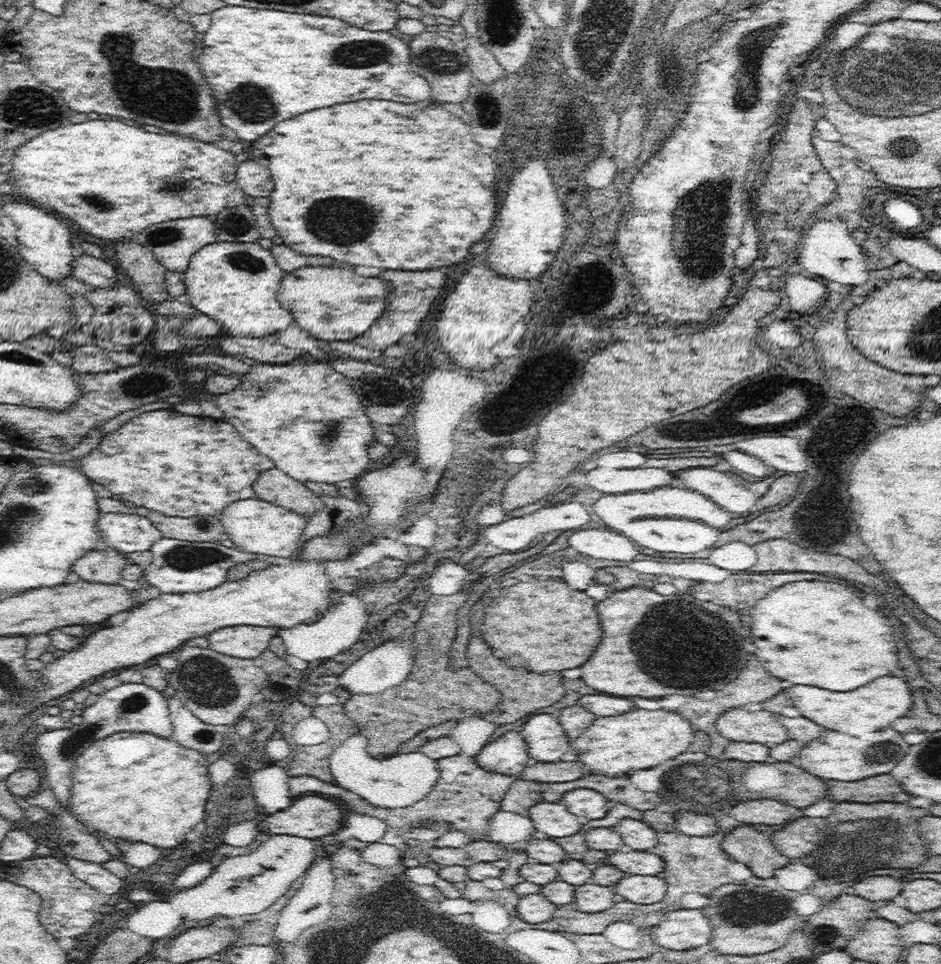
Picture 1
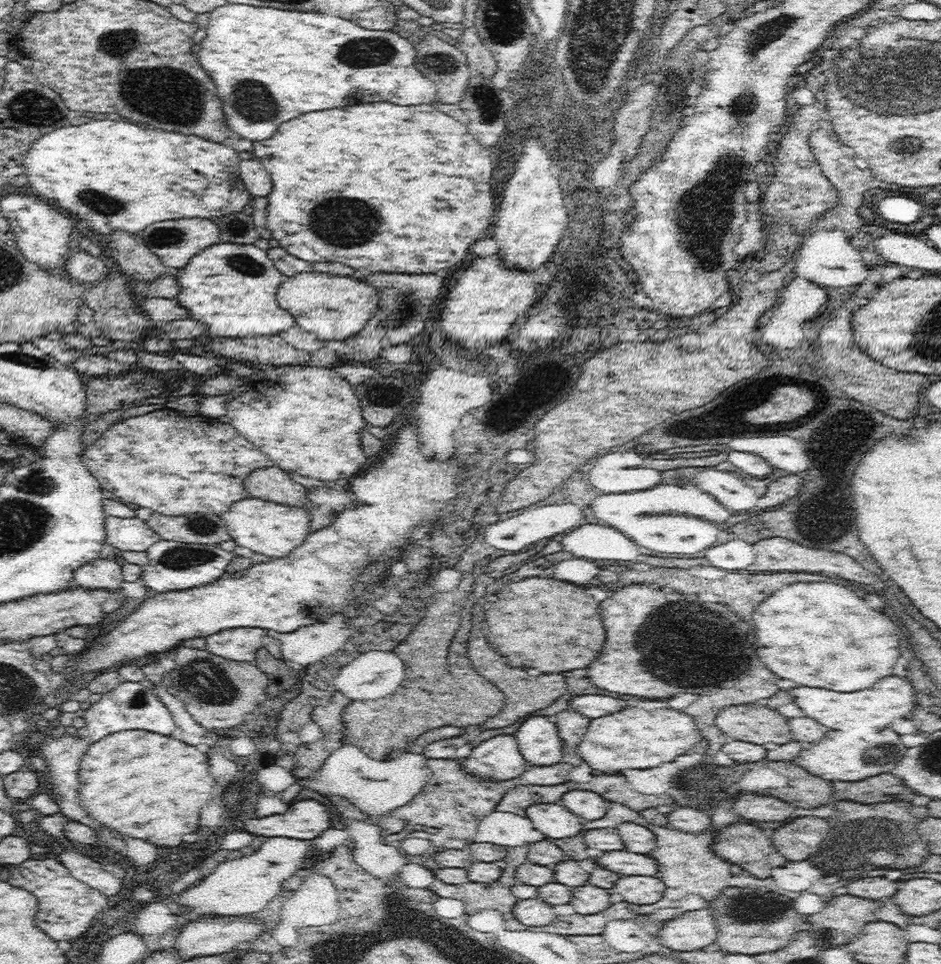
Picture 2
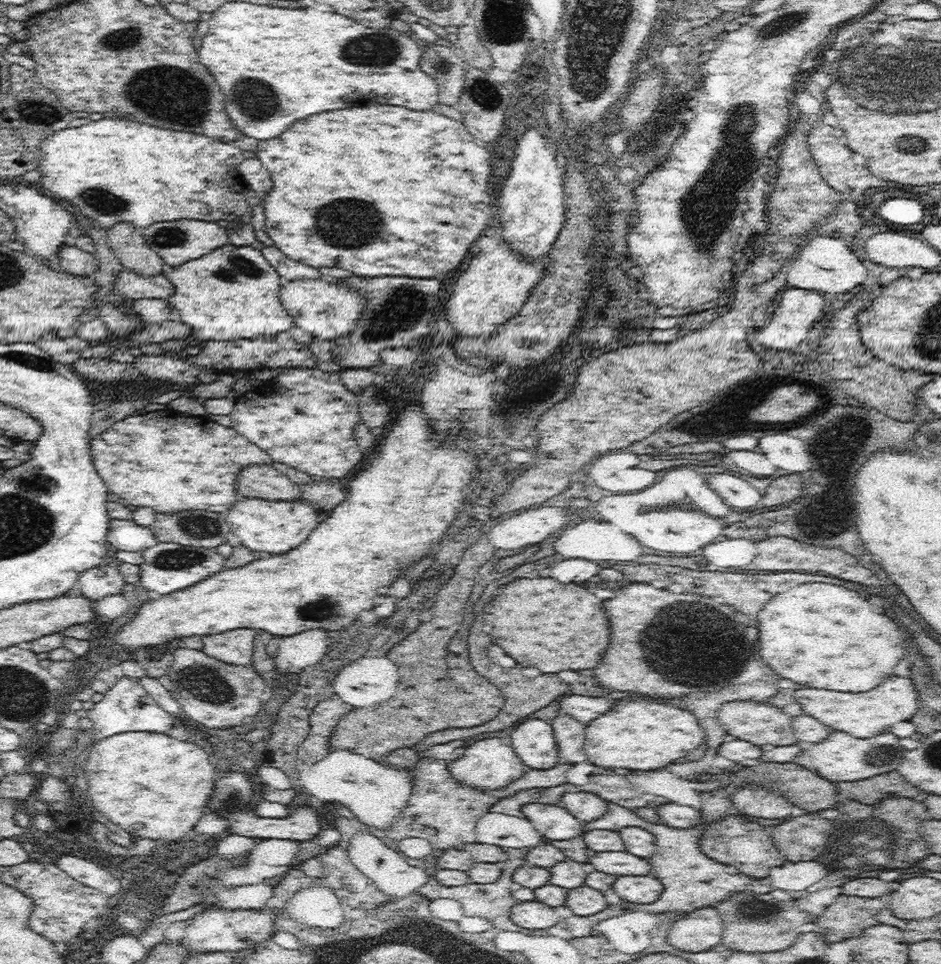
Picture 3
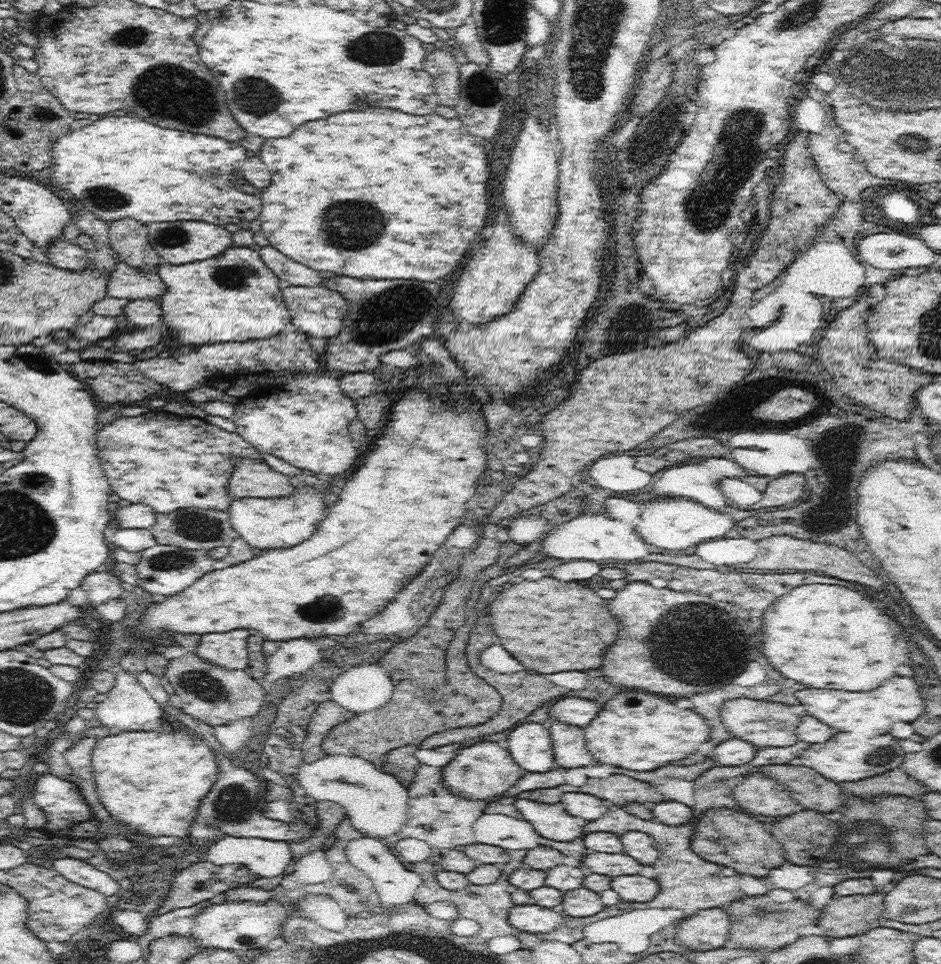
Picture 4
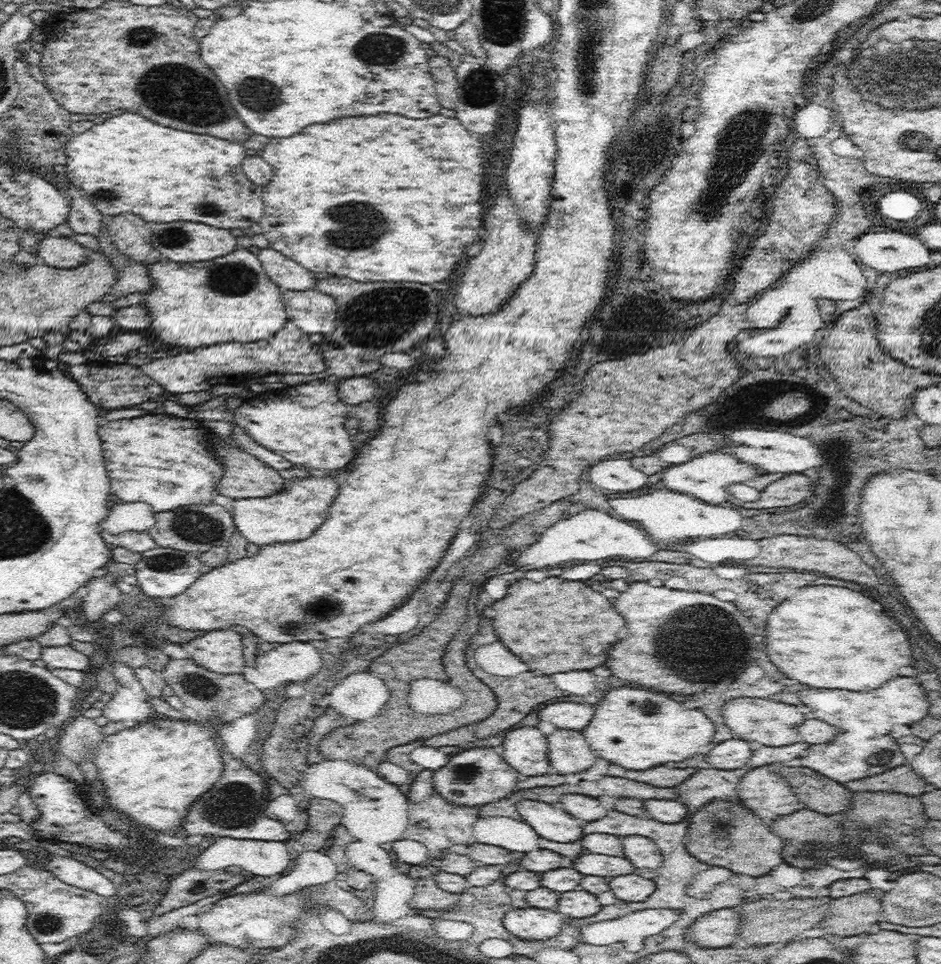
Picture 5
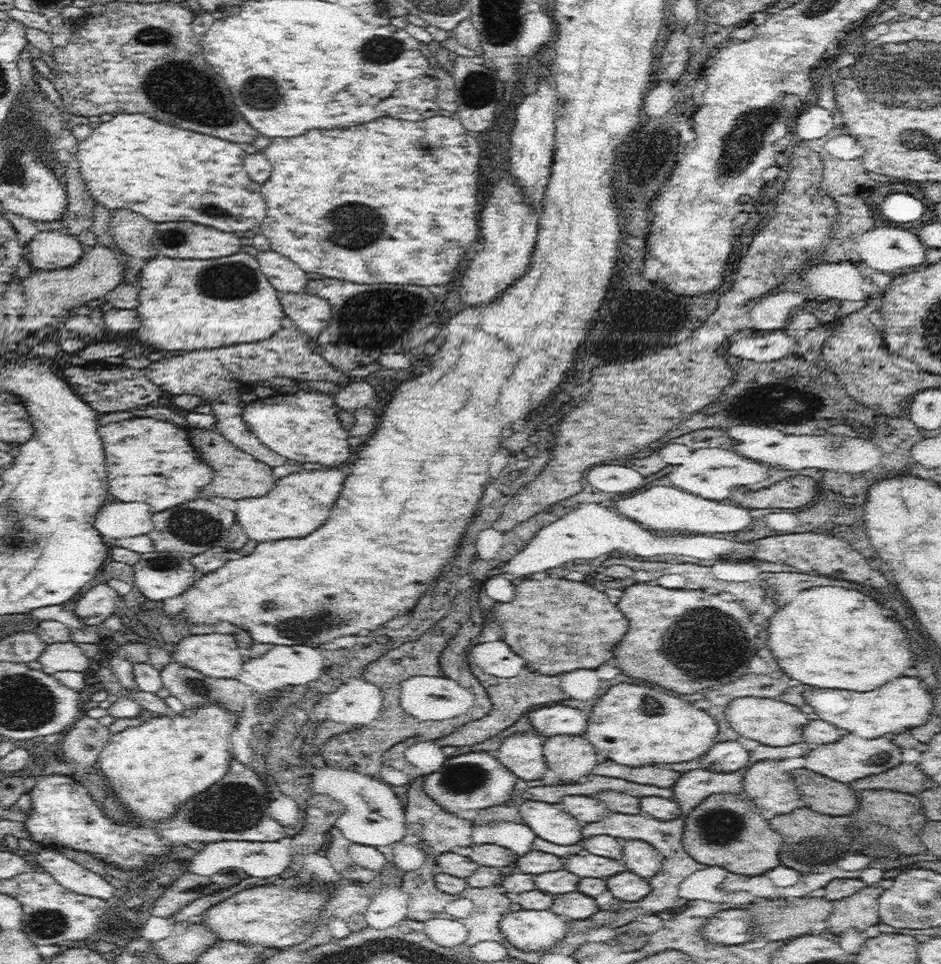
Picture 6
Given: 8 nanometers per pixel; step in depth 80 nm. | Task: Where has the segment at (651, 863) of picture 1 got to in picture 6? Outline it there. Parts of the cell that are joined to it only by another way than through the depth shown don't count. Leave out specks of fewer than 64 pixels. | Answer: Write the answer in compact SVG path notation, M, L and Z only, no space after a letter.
M589 853L586 856L573 855L563 858L565 869L576 874L580 878L607 878L614 876L620 872L625 872L627 869L618 859L606 858Z

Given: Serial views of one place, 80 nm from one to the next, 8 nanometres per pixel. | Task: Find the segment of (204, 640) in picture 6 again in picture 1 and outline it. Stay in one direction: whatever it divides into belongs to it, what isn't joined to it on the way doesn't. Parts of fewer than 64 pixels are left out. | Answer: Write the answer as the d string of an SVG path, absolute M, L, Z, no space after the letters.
M228 626L207 634L211 650L236 658L258 659L267 649L279 628L266 626Z

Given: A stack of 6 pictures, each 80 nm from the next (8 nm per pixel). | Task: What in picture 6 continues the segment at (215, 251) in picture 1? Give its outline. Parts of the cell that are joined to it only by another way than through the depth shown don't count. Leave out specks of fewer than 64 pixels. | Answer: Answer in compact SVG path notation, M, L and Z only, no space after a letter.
M242 252L222 258L168 258L157 255L141 263L137 282L140 287L136 315L140 327L134 337L137 344L158 350L202 350L216 346L230 346L238 342L259 342L280 330L285 314L278 298L278 291L268 277L258 268L256 257Z

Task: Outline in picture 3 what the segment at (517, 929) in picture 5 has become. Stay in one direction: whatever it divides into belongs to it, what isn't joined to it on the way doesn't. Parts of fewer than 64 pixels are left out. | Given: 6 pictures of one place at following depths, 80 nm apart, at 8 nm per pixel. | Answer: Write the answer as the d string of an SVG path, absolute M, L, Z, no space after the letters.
M520 902L510 910L510 918L515 925L525 929L547 929L561 918L552 906L542 902Z

